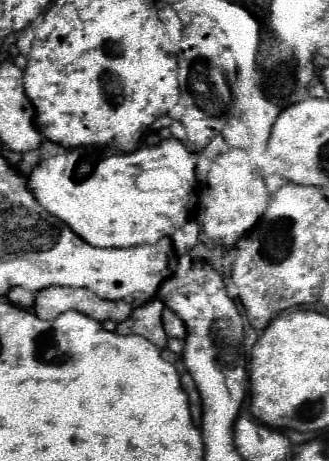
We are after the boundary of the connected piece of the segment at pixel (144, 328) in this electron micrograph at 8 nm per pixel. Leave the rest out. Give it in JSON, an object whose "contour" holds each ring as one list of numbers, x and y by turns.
{"contour":[[153,297,147,303,143,303,143,307,135,307,131,311,131,315,117,325,117,333,137,333,143,335,145,339,151,339,151,343,155,343,155,347,163,349,167,343,167,335,161,327,161,311,163,311,163,301]]}

